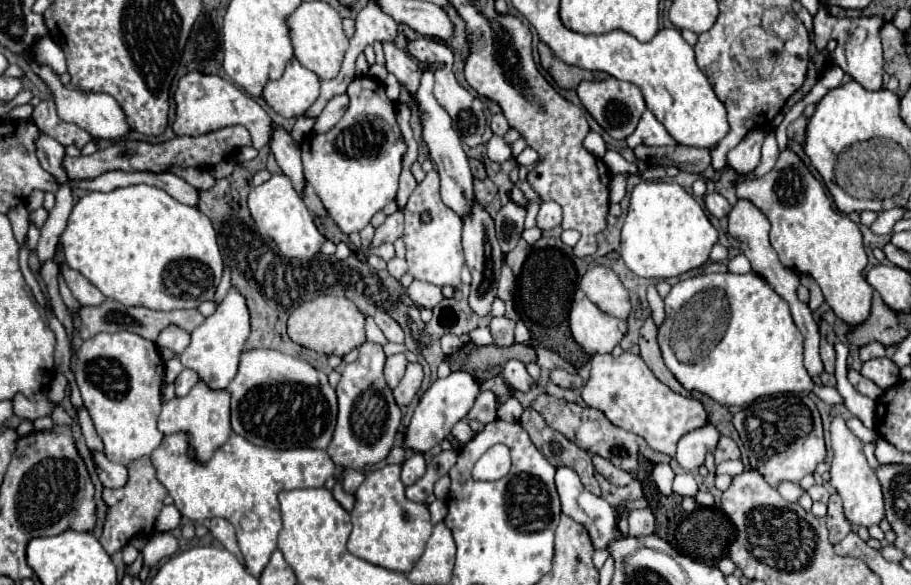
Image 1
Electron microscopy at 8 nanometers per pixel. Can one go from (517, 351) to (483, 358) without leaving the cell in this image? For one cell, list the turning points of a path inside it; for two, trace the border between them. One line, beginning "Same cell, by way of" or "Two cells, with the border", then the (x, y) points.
Same cell, by way of (500, 358)

